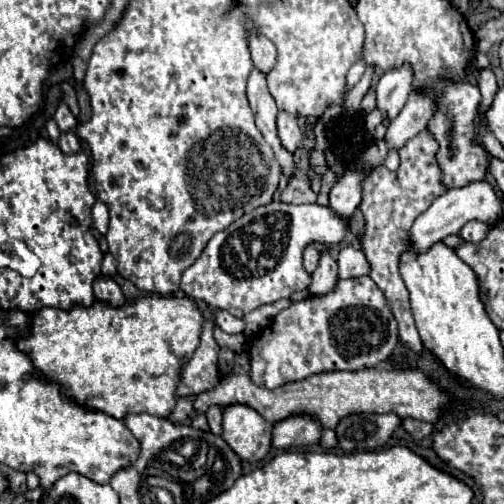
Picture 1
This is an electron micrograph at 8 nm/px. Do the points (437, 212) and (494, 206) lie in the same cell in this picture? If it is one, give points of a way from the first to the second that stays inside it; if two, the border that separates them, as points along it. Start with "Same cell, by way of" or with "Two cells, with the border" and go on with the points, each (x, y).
Same cell, by way of (466, 208)

